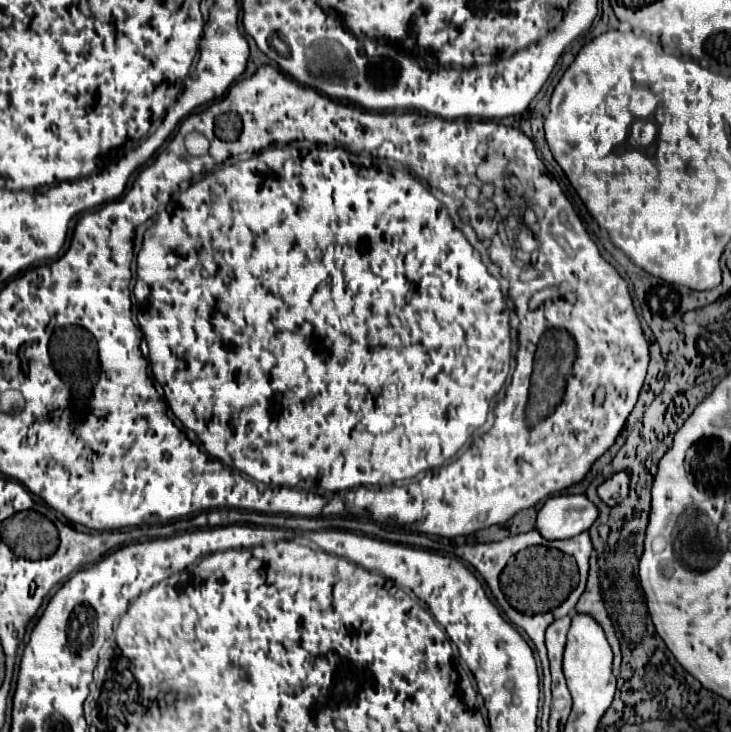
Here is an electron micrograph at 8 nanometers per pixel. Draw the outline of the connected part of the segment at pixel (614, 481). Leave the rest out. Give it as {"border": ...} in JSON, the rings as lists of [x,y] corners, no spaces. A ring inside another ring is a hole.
{"border":[[[617,473],[617,475],[613,475],[611,479],[607,479],[607,481],[605,481],[603,485],[599,485],[599,489],[597,489],[599,499],[601,499],[605,505],[609,505],[609,507],[621,503],[621,501],[627,497],[627,493],[629,493],[629,477],[627,477],[627,473]]]}

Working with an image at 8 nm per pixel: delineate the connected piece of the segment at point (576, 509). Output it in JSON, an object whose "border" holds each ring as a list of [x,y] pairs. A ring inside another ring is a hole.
{"border":[[[553,495],[537,513],[535,529],[547,539],[571,539],[597,519],[597,507],[585,495]]]}

